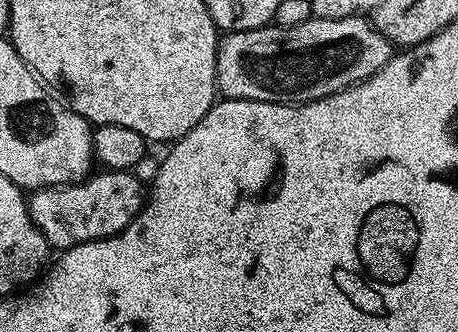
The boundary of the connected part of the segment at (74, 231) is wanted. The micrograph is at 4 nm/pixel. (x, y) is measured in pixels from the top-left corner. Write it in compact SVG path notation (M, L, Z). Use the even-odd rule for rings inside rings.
M127 170L100 173L81 182L72 182L70 186L45 186L28 195L31 220L54 251L69 250L84 242L115 236L135 220L145 205L147 190L144 185L141 187L136 173Z

